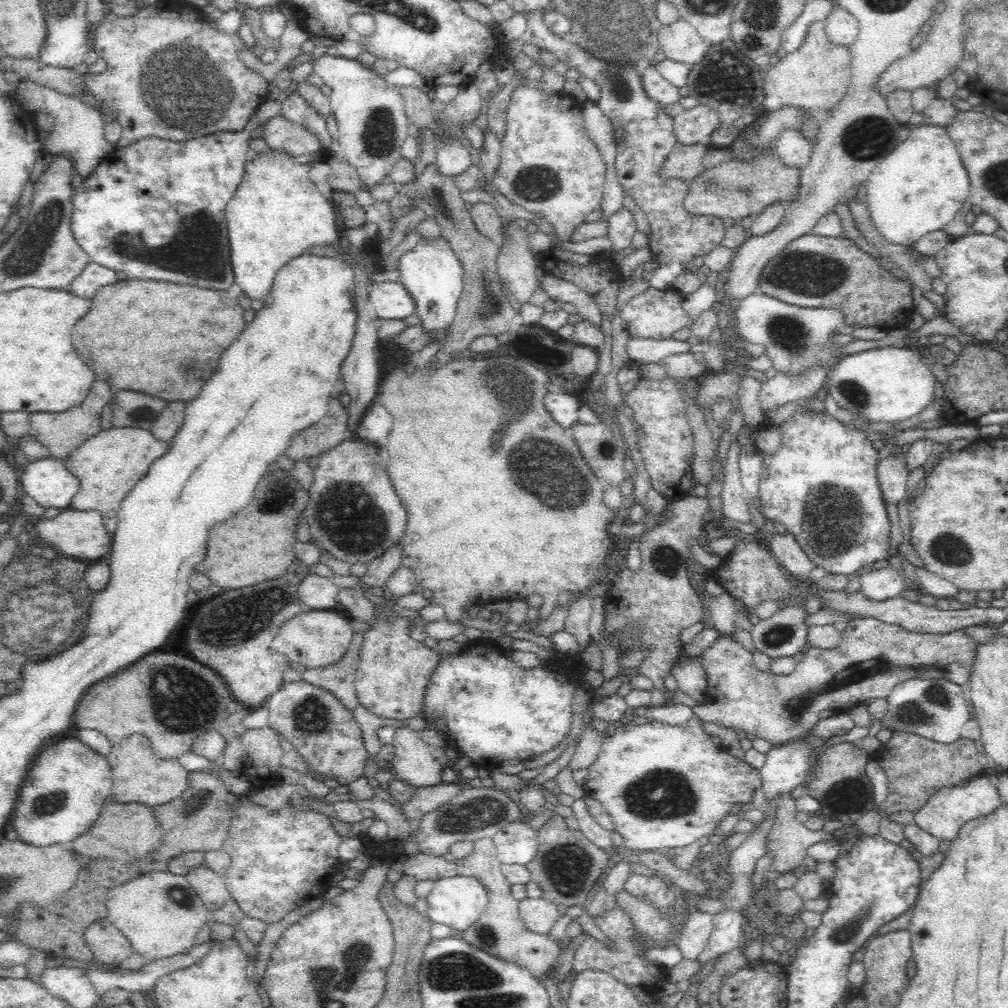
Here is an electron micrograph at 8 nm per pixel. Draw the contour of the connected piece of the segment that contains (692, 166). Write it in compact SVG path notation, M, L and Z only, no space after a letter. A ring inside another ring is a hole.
M708 142L694 145L676 144L662 163L659 174L663 178L679 178L690 182L703 171L702 161L710 148Z

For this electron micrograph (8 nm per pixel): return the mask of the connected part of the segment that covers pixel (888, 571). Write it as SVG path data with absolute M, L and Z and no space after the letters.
M889 565L887 568L862 573L860 591L869 600L884 602L901 596L902 590L907 589L907 579L904 572Z

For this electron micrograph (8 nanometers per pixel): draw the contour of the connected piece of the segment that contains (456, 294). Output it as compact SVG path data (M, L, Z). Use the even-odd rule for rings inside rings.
M443 237L436 240L422 238L413 249L400 256L399 262L398 281L414 299L415 313L420 317L423 330L444 330L450 326L463 290L463 268L449 242Z

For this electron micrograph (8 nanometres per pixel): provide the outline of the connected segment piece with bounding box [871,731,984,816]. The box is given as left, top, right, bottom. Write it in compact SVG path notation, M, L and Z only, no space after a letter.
M893 731L890 740L871 755L880 761L886 773L889 790L878 810L884 815L909 810L916 812L940 788L956 786L968 782L972 776L984 772L978 761L978 750L969 737L960 737L951 743L936 742L917 734Z

